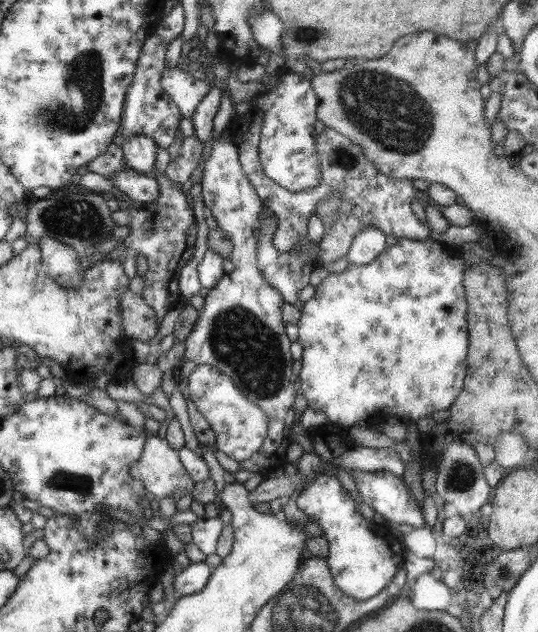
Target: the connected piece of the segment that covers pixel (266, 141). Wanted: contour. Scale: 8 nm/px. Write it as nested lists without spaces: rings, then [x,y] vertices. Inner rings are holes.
[[[282,71],[280,75],[266,77],[266,91],[253,98],[251,105],[262,112],[260,142],[257,146],[259,163],[264,175],[288,192],[299,193],[310,190],[322,178],[319,159],[312,139],[312,123],[316,121],[314,111],[319,107],[318,97],[308,79],[300,73]],[[298,91],[298,99],[290,99]]]

